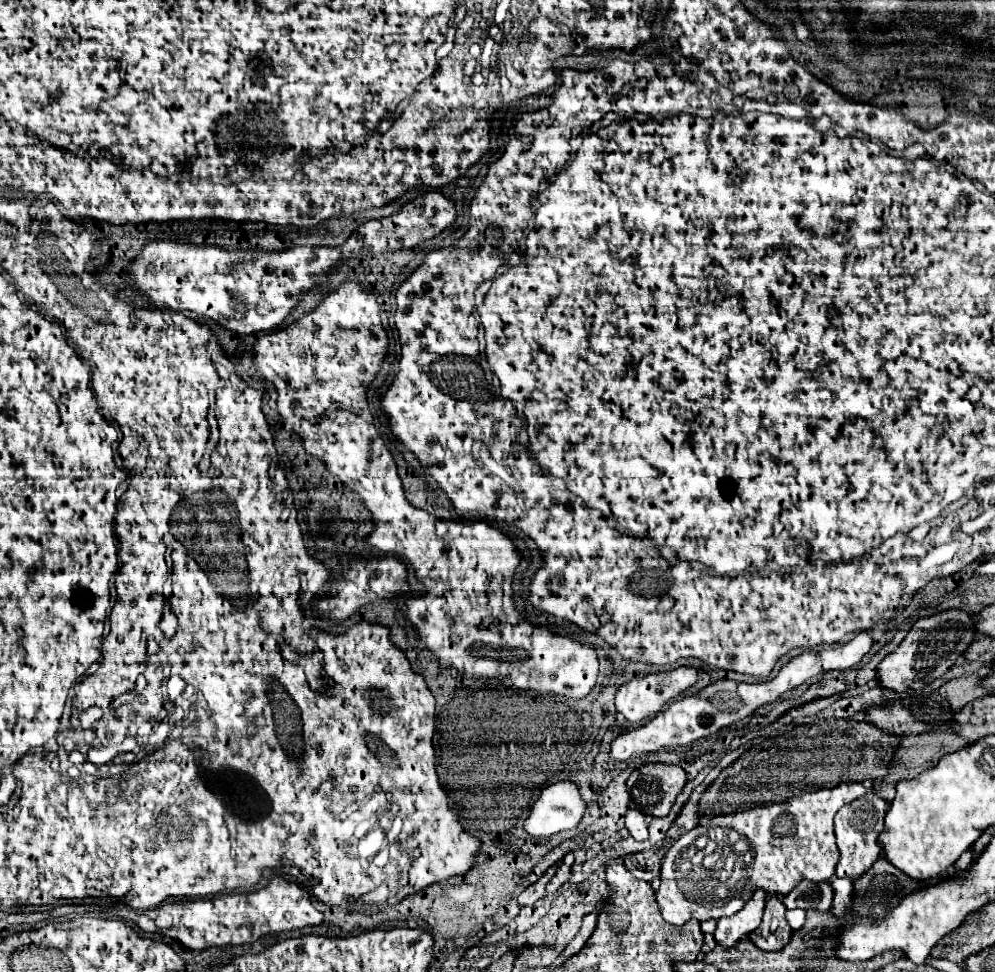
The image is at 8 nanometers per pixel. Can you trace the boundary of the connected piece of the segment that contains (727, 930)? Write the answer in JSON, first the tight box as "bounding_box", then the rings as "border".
{"bounding_box":[713,890,767,948],"border":[[[755,890],[743,910],[739,910],[735,916],[721,918],[713,934],[715,942],[723,948],[733,948],[739,944],[739,940],[747,938],[761,924],[765,898],[767,894],[763,890]]]}

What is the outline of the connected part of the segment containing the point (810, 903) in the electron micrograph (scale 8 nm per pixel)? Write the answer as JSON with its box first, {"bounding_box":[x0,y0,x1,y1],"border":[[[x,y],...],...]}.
{"bounding_box":[781,880,833,912],"border":[[[803,880],[781,900],[787,908],[813,908],[817,912],[827,912],[833,906],[833,888],[829,882]]]}

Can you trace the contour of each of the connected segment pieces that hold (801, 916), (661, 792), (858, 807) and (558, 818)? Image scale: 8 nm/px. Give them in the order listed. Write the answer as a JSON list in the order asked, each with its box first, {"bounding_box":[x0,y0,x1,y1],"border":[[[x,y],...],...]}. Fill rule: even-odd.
[{"bounding_box":[786,909,806,931],"border":[[[793,909],[786,911],[786,918],[793,931],[800,929],[806,921],[806,911],[803,909]]]},{"bounding_box":[627,764,687,816],"border":[[[643,764],[627,780],[633,806],[647,816],[667,816],[687,782],[687,772],[671,764]]]},{"bounding_box":[835,792,889,878],"border":[[[867,792],[863,798],[857,798],[855,802],[843,806],[835,814],[835,836],[837,836],[837,846],[841,850],[841,860],[835,872],[839,878],[859,878],[873,866],[873,862],[881,854],[877,836],[883,830],[883,818],[885,818],[887,808],[889,808],[887,800],[883,800],[877,794]]]},{"bounding_box":[525,780,587,838],"border":[[[569,780],[549,784],[535,800],[525,820],[525,830],[535,838],[549,838],[557,832],[575,828],[583,814],[587,802],[581,798],[579,786]]]}]

